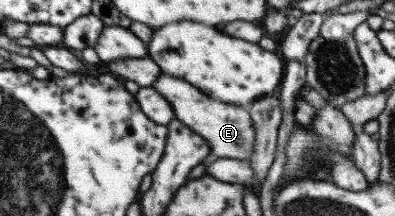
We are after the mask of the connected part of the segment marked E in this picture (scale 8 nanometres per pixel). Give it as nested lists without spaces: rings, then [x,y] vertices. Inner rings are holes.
[[[162,75],[160,81],[153,84],[156,89],[173,108],[175,118],[186,127],[190,127],[194,133],[204,137],[211,150],[214,159],[228,158],[236,160],[248,160],[252,158],[256,146],[256,128],[252,117],[244,107],[238,105],[226,105],[222,101],[210,99],[204,93],[200,93],[196,87],[192,87],[186,81]]]

